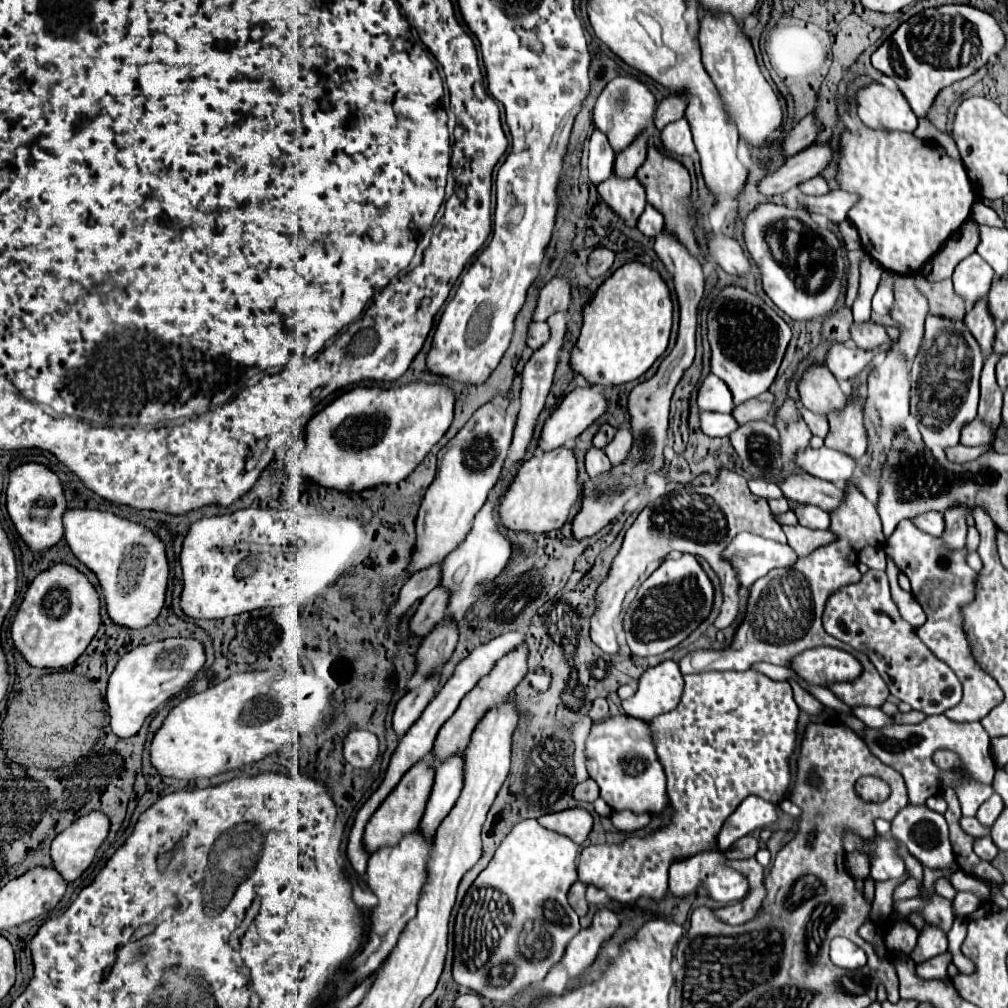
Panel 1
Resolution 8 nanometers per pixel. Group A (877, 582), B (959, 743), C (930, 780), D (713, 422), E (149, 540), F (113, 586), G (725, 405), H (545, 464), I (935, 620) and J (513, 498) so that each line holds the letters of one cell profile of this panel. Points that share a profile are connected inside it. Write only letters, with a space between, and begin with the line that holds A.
A
B C
D
E F
G
H J
I

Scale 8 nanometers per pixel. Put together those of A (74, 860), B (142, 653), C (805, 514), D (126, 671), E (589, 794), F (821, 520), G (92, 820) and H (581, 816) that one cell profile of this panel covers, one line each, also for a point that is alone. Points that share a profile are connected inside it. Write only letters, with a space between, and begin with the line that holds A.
A G
B D
C F
E
H

